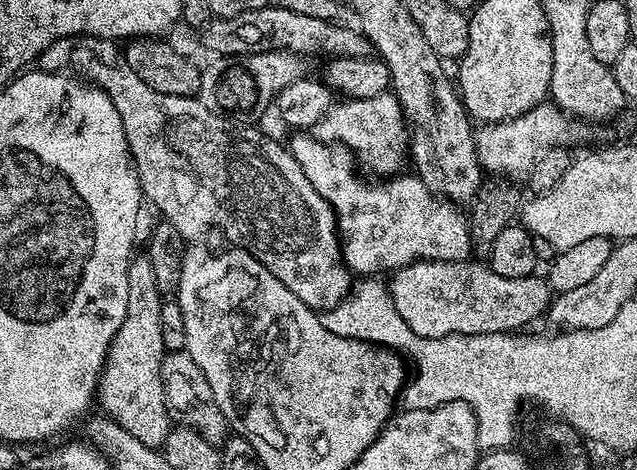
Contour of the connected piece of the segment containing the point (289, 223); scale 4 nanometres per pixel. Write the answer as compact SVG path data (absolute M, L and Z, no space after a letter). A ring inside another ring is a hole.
M65 37L64 39L56 39L56 43L52 43L52 47L44 47L44 51L38 57L36 65L44 73L62 73L65 70L65 65L70 69L79 69L86 76L85 80L89 84L102 89L110 96L116 111L120 113L120 123L124 127L124 135L126 136L126 147L130 151L130 157L134 160L134 169L138 172L138 182L142 188L143 198L149 204L151 201L162 212L161 216L164 220L172 223L172 227L176 227L176 231L180 231L180 235L187 243L202 241L205 237L212 236L213 233L219 233L226 240L226 243L245 249L261 265L268 267L268 271L272 271L272 275L276 275L276 279L280 279L280 283L284 283L284 287L288 287L288 291L292 291L292 295L296 295L296 299L303 301L308 308L321 311L336 307L336 303L343 301L350 294L352 288L352 280L350 281L352 273L344 264L344 253L340 248L340 229L336 224L336 214L331 209L330 204L318 194L316 187L312 187L312 183L308 183L300 163L296 163L294 154L290 152L289 148L283 142L281 145L280 142L265 137L260 130L254 129L258 127L253 124L239 123L237 120L215 113L203 101L199 101L197 96L181 97L180 95L164 95L160 91L152 91L152 87L148 87L148 83L144 83L144 79L140 79L140 75L136 75L136 71L129 63L127 54L123 50L121 53L116 46L117 44L114 41L106 41L103 37Z

